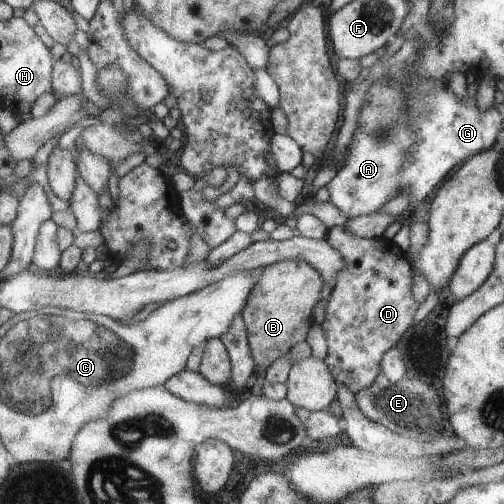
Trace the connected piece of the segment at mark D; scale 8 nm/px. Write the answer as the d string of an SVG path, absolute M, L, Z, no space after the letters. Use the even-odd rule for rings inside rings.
M343 225L328 228L325 239L343 258L345 266L335 276L335 284L325 306L323 322L320 324L327 343L327 355L323 358L323 364L327 366L329 374L338 386L345 386L347 390L351 390L351 394L357 394L359 390L371 386L375 376L381 373L379 362L383 353L397 345L401 334L411 328L413 316L420 303L412 295L414 282L411 280L413 272L410 262L391 239L354 237Z

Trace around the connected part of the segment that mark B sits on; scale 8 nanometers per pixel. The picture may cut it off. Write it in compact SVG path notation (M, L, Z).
M295 258L279 260L263 267L261 276L255 280L240 311L255 371L266 370L273 360L287 354L294 344L305 340L313 324L313 306L321 298L323 283L315 268Z

